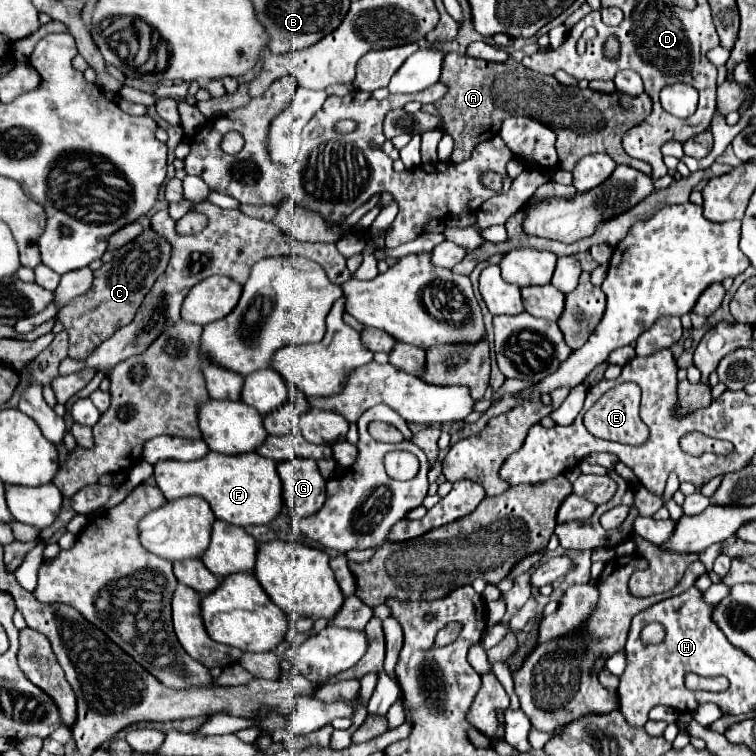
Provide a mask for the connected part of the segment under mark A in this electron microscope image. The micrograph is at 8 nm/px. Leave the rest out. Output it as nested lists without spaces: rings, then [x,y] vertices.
[[[457,52],[445,54],[439,82],[447,86],[447,94],[435,102],[435,108],[443,118],[441,130],[451,134],[455,140],[453,162],[467,160],[477,144],[497,136],[505,118],[527,116],[551,126],[557,134],[555,146],[559,152],[559,168],[565,172],[571,172],[583,156],[591,152],[605,152],[617,164],[651,174],[651,166],[647,162],[633,160],[621,144],[623,134],[649,116],[651,98],[647,94],[629,98],[621,92],[603,94],[589,88],[569,88],[559,84],[553,76],[537,74],[511,58],[507,62],[487,62],[467,54],[461,56]]]

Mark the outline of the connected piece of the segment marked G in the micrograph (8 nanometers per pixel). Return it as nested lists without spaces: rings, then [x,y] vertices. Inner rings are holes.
[[[293,458],[293,462],[277,464],[283,480],[283,501],[288,510],[299,518],[313,516],[327,500],[325,478],[319,474],[317,462]]]

